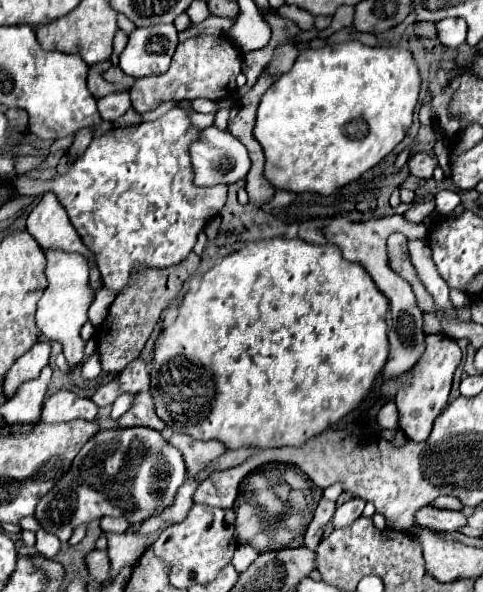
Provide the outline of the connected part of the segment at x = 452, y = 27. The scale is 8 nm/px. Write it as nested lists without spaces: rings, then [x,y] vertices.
[[[447,17],[441,19],[439,23],[435,23],[437,27],[437,37],[445,47],[457,49],[465,43],[465,35],[467,35],[467,23],[459,17]]]

